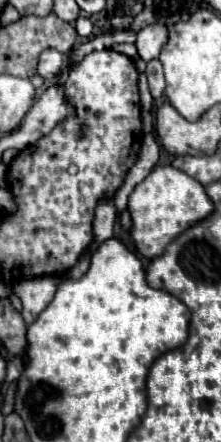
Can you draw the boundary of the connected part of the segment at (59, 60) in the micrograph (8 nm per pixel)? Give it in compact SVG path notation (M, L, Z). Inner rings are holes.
M47 49L47 51L41 53L41 57L39 57L39 75L47 83L55 81L59 77L61 69L63 69L63 55L59 51Z

